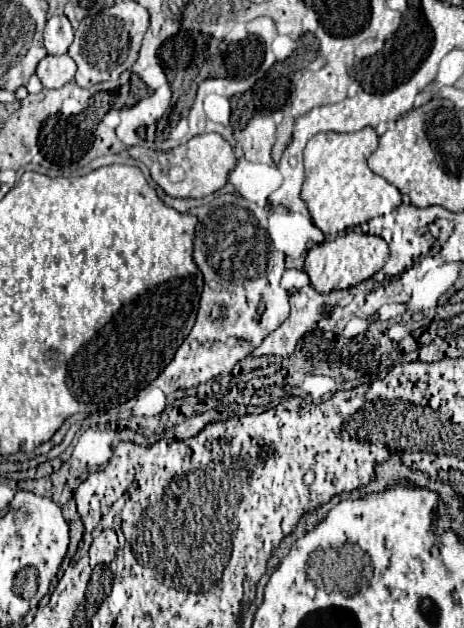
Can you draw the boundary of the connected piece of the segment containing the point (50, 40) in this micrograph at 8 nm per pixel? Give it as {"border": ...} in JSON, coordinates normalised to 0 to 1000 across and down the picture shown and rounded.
{"border":[[[114,25],[97,41],[97,76],[101,86],[144,86],[157,67],[157,41],[144,25]]]}

